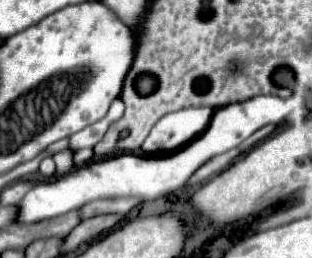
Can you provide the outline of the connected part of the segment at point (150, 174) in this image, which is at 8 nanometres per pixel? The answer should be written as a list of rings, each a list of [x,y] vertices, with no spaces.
[[[259,95],[243,103],[233,103],[215,111],[209,127],[191,143],[179,151],[165,157],[143,157],[135,153],[121,153],[101,161],[91,161],[85,165],[75,165],[69,173],[53,177],[51,181],[37,183],[19,203],[17,221],[19,223],[39,223],[65,215],[79,209],[95,199],[111,197],[141,197],[143,201],[153,201],[181,189],[189,177],[211,157],[239,147],[247,137],[265,125],[279,125],[295,109],[295,97],[281,99],[275,95]]]

